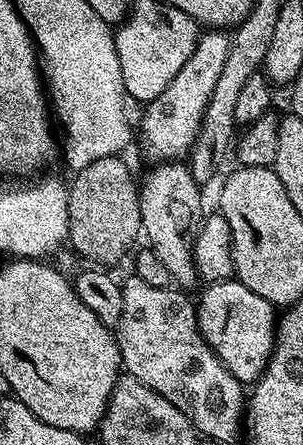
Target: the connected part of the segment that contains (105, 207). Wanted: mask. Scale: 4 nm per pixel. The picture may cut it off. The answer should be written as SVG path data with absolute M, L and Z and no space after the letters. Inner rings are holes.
M120 156L95 160L76 170L76 179L68 186L67 241L88 261L85 263L100 268L112 268L128 249L131 251L137 245L136 237L139 239L142 234L138 178L123 160Z

